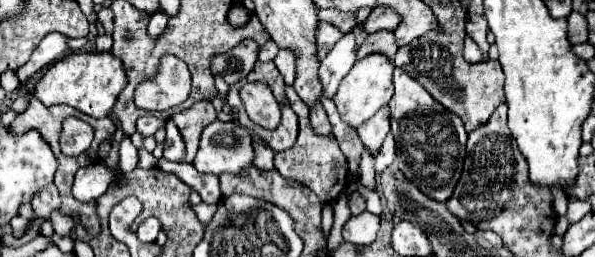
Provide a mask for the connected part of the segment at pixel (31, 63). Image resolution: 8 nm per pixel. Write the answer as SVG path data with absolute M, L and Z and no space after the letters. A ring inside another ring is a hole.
M49 33L33 51L31 59L27 61L27 65L23 65L21 69L17 69L19 81L27 81L29 77L33 77L39 69L51 65L53 61L61 59L65 53L69 53L69 45L67 45L69 37L65 37L63 33Z

